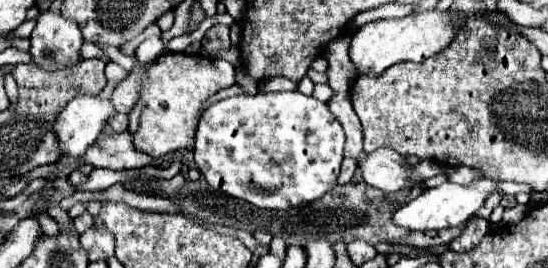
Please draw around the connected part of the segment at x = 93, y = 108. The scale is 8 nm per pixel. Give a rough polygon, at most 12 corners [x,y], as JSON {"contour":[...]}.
{"contour":[[99,94],[73,98],[55,122],[63,154],[81,158],[117,114]]}

